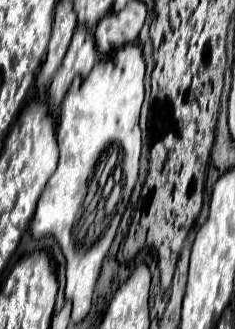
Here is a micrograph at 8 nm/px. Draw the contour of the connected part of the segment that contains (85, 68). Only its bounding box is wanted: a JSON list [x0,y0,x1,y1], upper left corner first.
[48,26,98,112]

